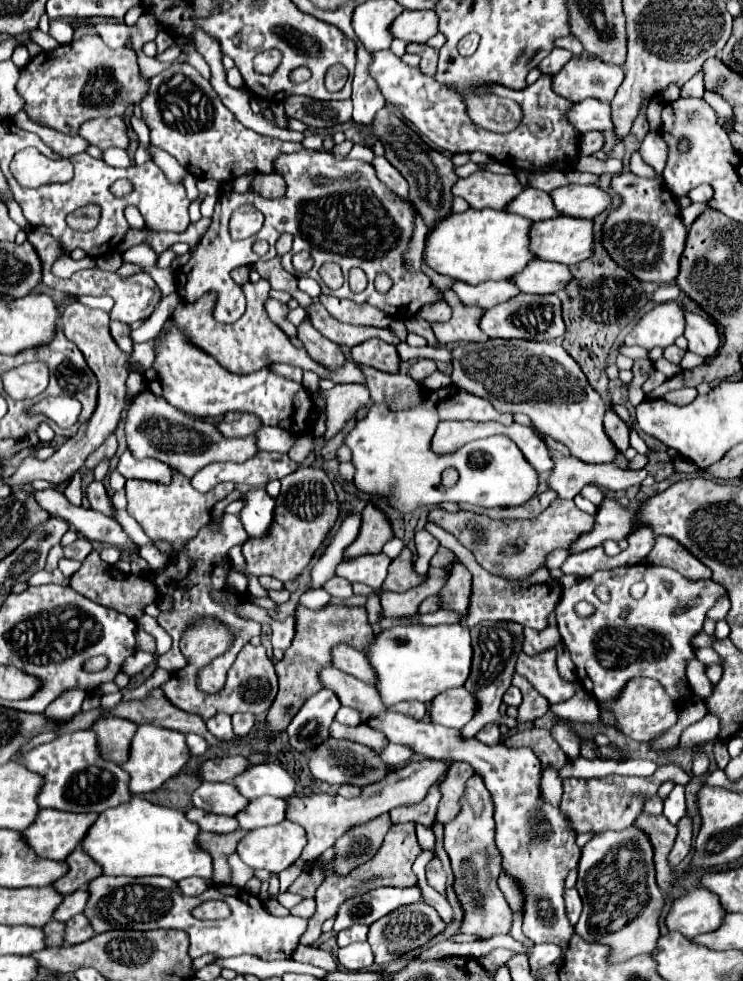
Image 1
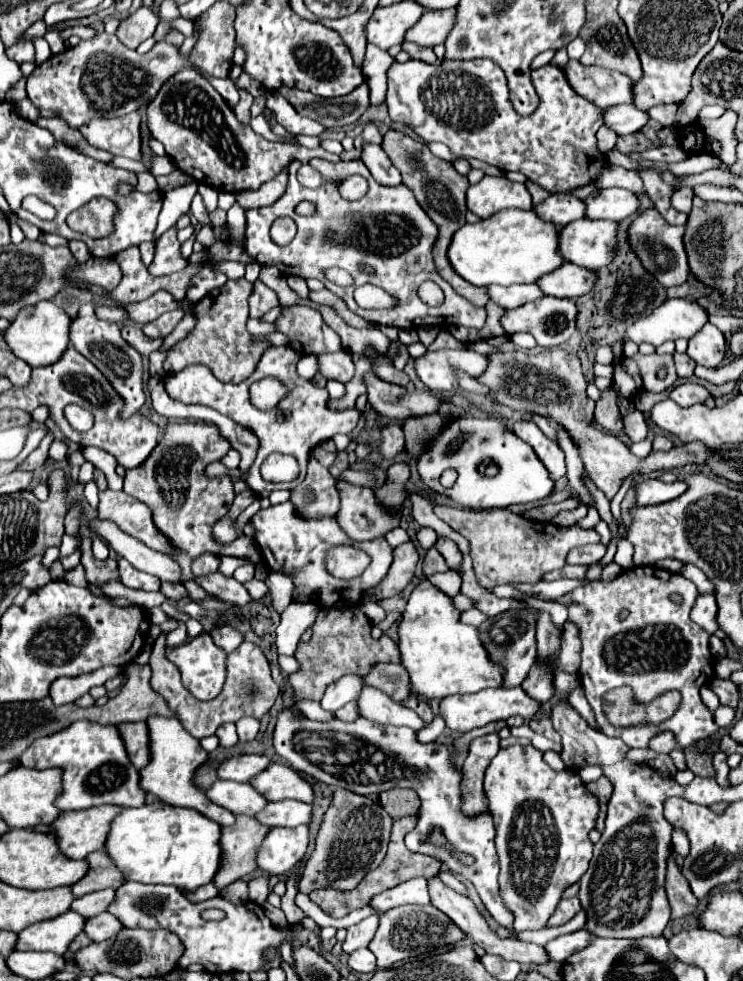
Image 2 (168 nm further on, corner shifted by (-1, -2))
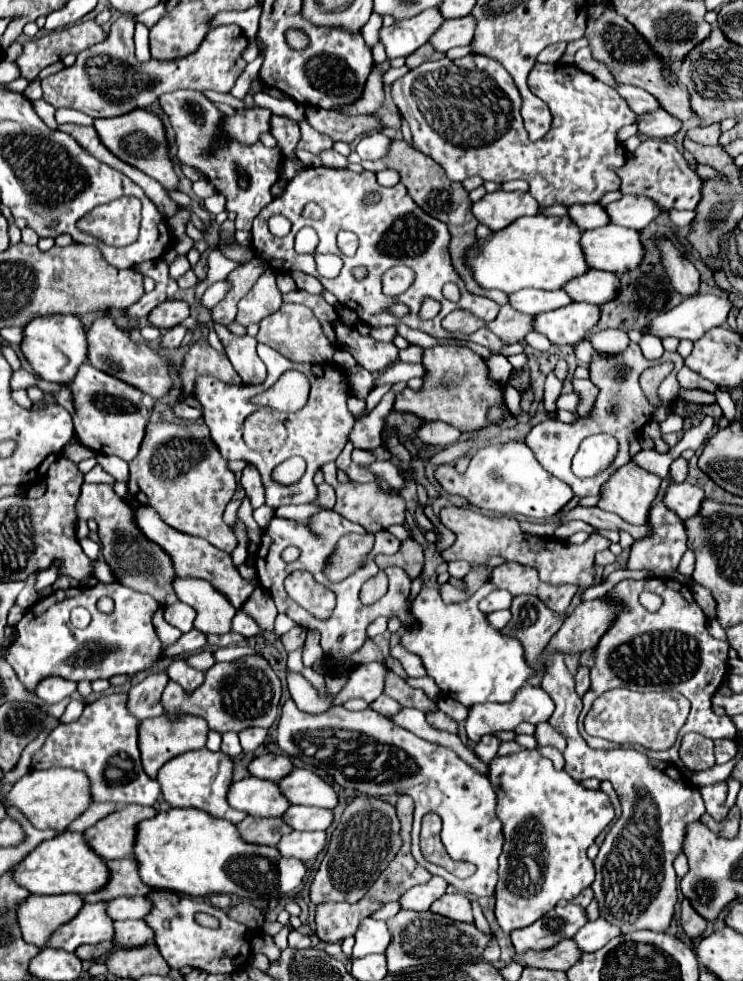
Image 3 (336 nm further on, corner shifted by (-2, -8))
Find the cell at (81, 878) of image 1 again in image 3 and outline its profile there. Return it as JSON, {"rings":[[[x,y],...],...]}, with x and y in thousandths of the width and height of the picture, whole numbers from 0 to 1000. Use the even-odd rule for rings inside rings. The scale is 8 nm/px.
{"rings":[[[179,875],[149,877],[149,879],[144,879],[144,883],[149,887],[147,901],[128,911],[117,911],[114,919],[149,917],[149,915],[157,915],[157,913],[166,913],[166,911],[171,913],[171,911],[198,911],[198,909],[203,909],[203,903],[198,903],[187,893],[184,877],[179,877]]]}

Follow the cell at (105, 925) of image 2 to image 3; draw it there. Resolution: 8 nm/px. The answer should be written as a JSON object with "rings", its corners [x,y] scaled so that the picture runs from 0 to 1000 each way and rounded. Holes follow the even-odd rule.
{"rings":[[[195,938],[155,940],[155,960],[163,964],[192,964],[209,956],[209,950]]]}

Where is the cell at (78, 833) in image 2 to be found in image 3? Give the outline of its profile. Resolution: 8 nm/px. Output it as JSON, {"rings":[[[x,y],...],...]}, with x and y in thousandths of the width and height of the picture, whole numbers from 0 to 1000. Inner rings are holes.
{"rings":[[[168,822],[133,836],[128,842],[117,844],[117,860],[128,864],[128,869],[141,877],[179,873],[184,840],[198,834],[206,834],[209,830],[211,826],[201,822]]]}

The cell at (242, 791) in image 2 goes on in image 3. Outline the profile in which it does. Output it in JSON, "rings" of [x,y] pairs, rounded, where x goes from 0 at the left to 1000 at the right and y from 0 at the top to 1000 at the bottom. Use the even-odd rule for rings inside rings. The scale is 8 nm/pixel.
{"rings":[[[343,791],[314,797],[306,815],[314,824],[341,832],[381,832],[392,822],[370,797]]]}

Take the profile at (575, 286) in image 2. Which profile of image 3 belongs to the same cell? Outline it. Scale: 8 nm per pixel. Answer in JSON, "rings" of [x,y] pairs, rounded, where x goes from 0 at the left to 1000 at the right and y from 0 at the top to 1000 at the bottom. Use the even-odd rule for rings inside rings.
{"rings":[[[793,275],[787,281],[769,285],[758,296],[771,302],[774,308],[795,308],[795,310],[814,310],[830,302],[833,296],[833,281],[814,275]]]}

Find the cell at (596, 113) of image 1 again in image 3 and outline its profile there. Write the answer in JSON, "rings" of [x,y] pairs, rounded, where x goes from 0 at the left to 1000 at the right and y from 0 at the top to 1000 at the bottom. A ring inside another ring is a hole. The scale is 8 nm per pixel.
{"rings":[[[895,112],[863,116],[857,120],[857,126],[860,126],[860,137],[873,139],[873,141],[906,141],[919,128],[914,120],[903,118]]]}

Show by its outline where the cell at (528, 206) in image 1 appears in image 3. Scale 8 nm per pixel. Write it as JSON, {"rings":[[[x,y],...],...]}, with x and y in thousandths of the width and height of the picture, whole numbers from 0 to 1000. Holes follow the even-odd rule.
{"rings":[[[774,208],[766,212],[766,220],[782,234],[809,232],[822,226],[814,210],[809,208]]]}

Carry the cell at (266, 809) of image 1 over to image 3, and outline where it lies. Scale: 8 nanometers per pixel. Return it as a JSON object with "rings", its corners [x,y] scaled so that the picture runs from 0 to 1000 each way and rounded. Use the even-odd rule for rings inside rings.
{"rings":[[[392,822],[381,832],[394,846],[440,846],[448,838],[448,826],[424,822]]]}

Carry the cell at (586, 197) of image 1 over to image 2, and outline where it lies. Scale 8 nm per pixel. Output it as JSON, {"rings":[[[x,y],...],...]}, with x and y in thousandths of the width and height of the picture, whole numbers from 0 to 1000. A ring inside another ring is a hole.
{"rings":[[[840,192],[808,194],[783,204],[789,210],[789,222],[794,224],[826,224],[834,226],[859,212],[859,202]]]}

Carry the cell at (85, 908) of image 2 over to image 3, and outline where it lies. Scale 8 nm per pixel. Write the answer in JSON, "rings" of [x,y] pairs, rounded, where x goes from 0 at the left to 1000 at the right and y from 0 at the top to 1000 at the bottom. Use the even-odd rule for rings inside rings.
{"rings":[[[163,913],[147,917],[147,934],[152,938],[174,938],[174,936],[195,936],[203,930],[206,922],[201,919],[198,913]]]}

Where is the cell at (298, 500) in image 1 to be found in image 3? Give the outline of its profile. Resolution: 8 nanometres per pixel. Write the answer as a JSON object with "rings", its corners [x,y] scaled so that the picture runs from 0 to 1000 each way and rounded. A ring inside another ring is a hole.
{"rings":[[[432,493],[429,495],[429,508],[427,508],[427,514],[432,514],[435,518],[440,518],[440,520],[445,520],[448,518],[448,514],[451,514],[451,499],[448,499],[448,495],[445,493]]]}

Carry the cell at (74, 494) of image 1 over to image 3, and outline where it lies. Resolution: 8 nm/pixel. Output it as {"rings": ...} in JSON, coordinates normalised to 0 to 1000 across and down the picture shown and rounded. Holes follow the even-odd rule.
{"rings":[[[131,473],[122,481],[114,483],[114,489],[117,489],[117,491],[144,491],[144,493],[152,493],[152,487],[149,487],[133,473]]]}

